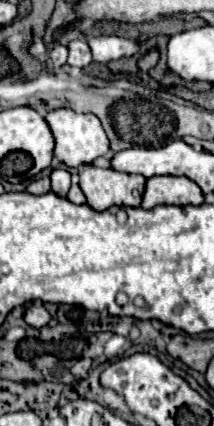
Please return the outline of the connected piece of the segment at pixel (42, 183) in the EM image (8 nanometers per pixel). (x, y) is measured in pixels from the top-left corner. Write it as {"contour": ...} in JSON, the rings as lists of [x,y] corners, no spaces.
{"contour":[[[40,177],[28,185],[28,193],[32,193],[32,195],[44,195],[48,191],[50,191],[50,179],[48,177]]]}

